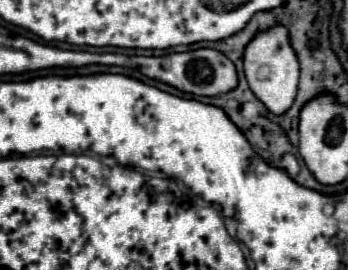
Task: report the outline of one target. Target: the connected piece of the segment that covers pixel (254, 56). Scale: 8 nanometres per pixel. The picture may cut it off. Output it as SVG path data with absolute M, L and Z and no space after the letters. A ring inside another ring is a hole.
M285 26L269 28L269 30L257 34L249 42L249 46L245 50L245 76L247 76L251 92L265 104L265 108L271 114L281 116L283 112L287 112L291 108L295 94L297 94L299 62L289 44L289 34L287 34ZM265 66L267 66L267 70L265 70Z

